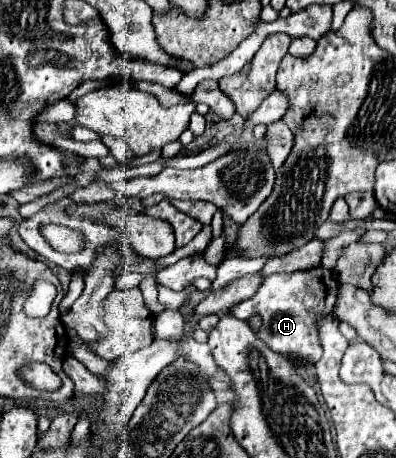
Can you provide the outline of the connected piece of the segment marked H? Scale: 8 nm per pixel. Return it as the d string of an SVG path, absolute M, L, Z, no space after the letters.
M319 266L319 268L299 270L291 274L271 274L263 280L255 296L235 306L231 314L241 320L247 320L251 314L259 314L263 318L263 324L257 336L273 352L289 356L291 360L297 360L297 362L315 364L323 354L317 320L319 320L319 314L333 312L337 296L339 296L339 282L335 274L327 268Z

